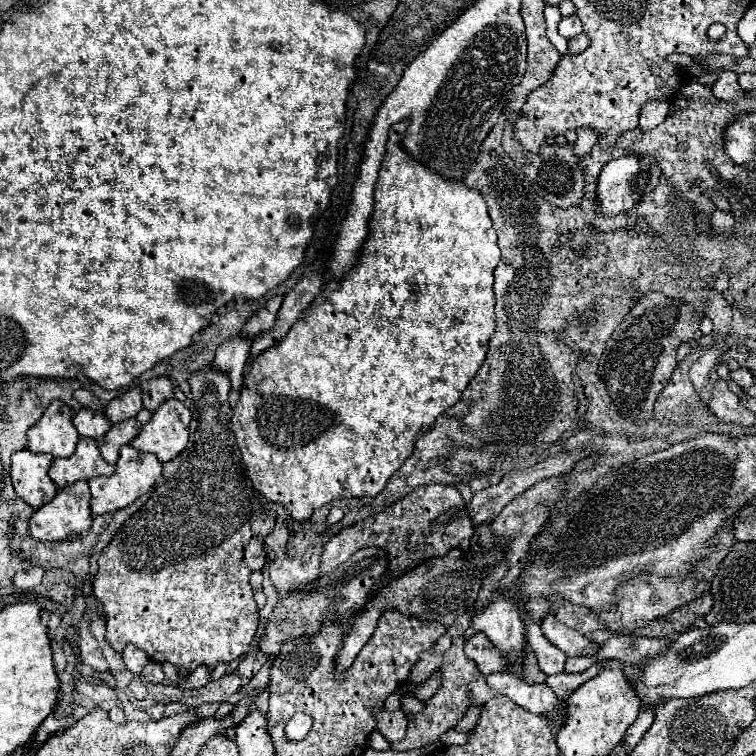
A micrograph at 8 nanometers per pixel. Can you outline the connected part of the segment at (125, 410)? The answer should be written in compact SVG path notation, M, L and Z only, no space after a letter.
M135 387L135 389L129 389L125 395L115 397L113 401L109 401L109 405L105 407L105 415L107 415L113 423L119 423L119 421L125 421L125 419L135 417L141 409L143 409L141 389Z

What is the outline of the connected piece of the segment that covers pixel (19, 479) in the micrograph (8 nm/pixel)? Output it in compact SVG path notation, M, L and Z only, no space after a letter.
M21 449L11 455L11 479L15 493L33 509L39 509L57 495L57 485L49 477L53 457Z

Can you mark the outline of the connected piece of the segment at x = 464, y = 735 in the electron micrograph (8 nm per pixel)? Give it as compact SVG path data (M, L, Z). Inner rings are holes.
M447 731L447 733L443 733L443 737L439 741L445 745L465 745L469 741L469 735L471 735L471 731L461 731L461 733Z

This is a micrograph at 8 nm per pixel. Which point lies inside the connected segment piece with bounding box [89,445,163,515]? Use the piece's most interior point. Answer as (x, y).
(136, 472)

